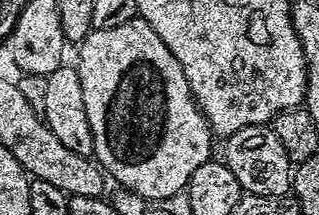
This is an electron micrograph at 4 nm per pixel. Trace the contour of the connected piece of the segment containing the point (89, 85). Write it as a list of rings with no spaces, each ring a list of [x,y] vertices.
[[[139,17],[115,29],[92,31],[80,42],[78,51],[80,63],[77,62],[75,68],[82,81],[82,101],[86,101],[86,117],[94,137],[92,155],[95,162],[111,178],[113,175],[125,191],[133,191],[147,199],[181,194],[194,169],[213,158],[214,132],[192,96],[186,73],[182,73],[182,65],[178,65],[178,57],[166,49],[166,41]]]

